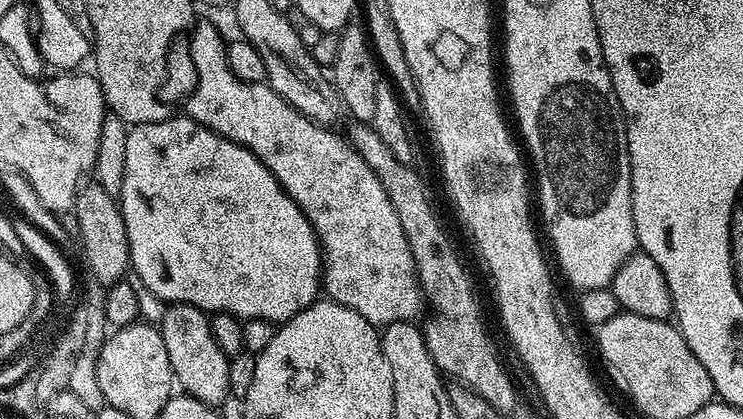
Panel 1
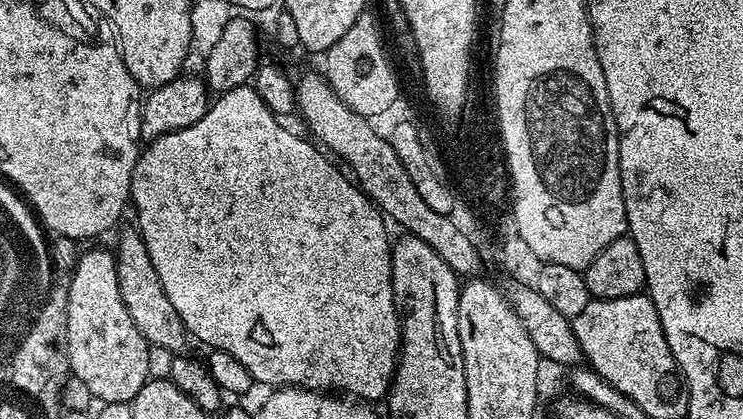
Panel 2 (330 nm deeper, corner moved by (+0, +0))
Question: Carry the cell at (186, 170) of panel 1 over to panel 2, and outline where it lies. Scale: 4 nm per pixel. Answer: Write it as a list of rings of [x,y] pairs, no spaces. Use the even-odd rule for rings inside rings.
[[[251,86],[219,93],[211,101],[208,113],[194,122],[194,126],[162,134],[141,151],[134,166],[130,197],[131,207],[136,207],[135,223],[146,242],[146,250],[150,250],[150,262],[154,262],[158,278],[162,278],[162,290],[166,290],[166,298],[170,298],[174,310],[178,310],[178,318],[182,318],[189,337],[196,339],[197,336],[202,343],[209,344],[209,349],[234,354],[234,358],[250,370],[257,385],[339,390],[364,402],[383,401],[392,386],[396,361],[400,359],[400,313],[396,310],[392,289],[393,241],[388,240],[389,225],[380,209],[347,175],[344,177],[335,168],[337,165],[311,139],[303,140],[284,124],[287,123],[272,113]]]

